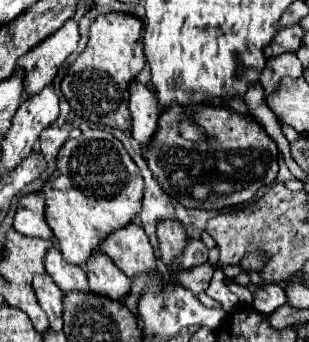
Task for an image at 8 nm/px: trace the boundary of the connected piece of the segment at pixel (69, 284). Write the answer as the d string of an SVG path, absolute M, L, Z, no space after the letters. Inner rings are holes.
M56 246L46 254L46 272L52 276L52 280L64 294L68 292L86 292L88 294L90 292L86 272L80 266L66 264Z

